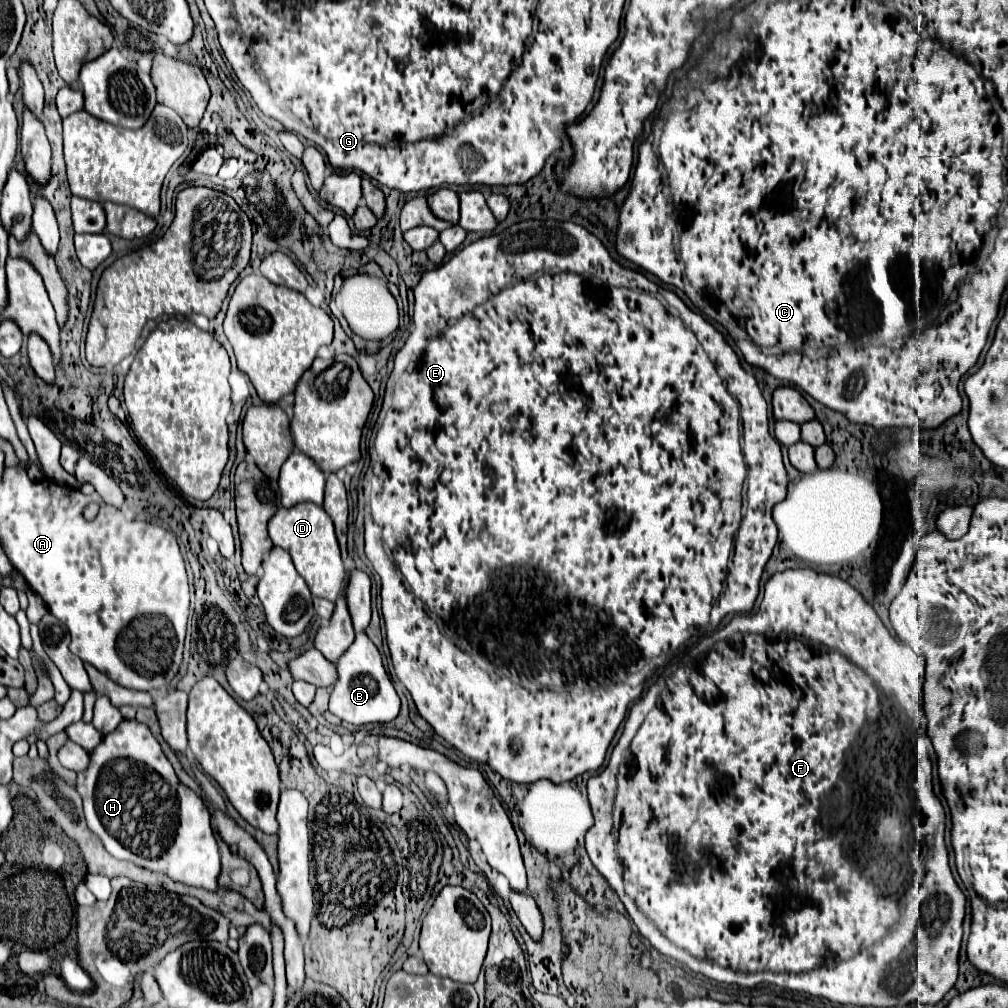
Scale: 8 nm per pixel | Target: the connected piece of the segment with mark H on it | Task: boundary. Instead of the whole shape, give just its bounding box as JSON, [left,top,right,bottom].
[75,720,221,890]

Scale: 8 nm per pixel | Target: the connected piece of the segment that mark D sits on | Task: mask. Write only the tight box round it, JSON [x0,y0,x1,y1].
[269,502,345,602]

